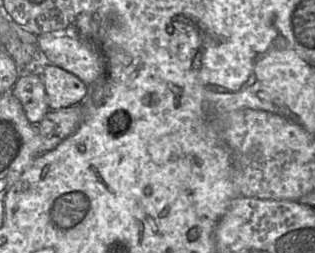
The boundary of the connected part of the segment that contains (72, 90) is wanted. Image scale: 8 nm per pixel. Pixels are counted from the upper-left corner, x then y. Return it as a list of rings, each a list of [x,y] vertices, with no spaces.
[[[46,64],[39,73],[44,82],[49,110],[81,104],[89,94],[89,86],[82,80],[53,64]]]

